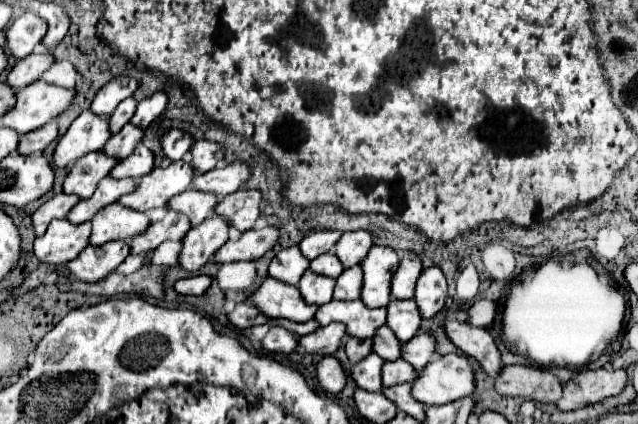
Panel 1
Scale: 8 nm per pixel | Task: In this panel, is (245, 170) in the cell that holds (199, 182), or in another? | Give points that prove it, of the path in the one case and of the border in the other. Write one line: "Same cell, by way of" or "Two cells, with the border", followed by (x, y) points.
Same cell, by way of (203, 185), (218, 185)

